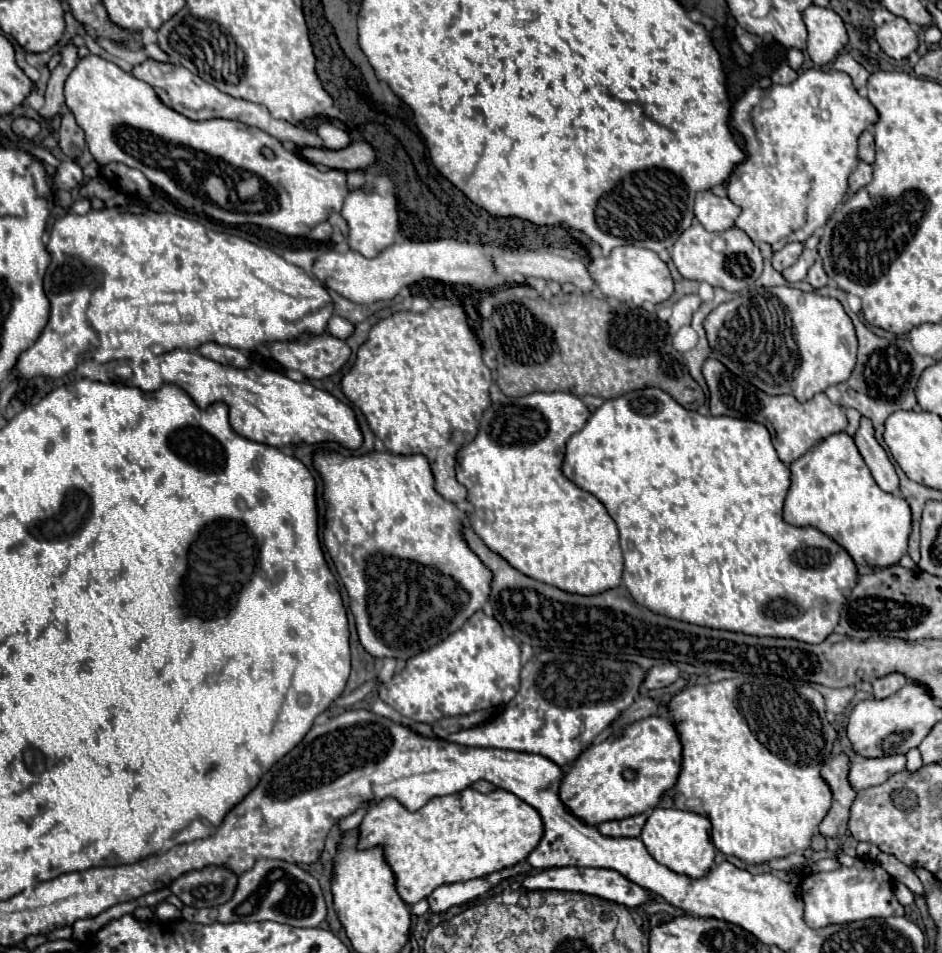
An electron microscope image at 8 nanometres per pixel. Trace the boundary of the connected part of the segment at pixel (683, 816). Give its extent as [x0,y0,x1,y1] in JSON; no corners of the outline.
[641,807,715,877]

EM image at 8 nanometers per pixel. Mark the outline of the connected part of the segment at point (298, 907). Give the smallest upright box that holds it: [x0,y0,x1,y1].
[183,859,327,927]

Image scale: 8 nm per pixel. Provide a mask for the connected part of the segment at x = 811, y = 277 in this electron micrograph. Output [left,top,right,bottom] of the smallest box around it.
[807,261,829,289]

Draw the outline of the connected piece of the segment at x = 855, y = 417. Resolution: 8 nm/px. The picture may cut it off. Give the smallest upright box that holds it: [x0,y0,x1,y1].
[845,407,861,435]

